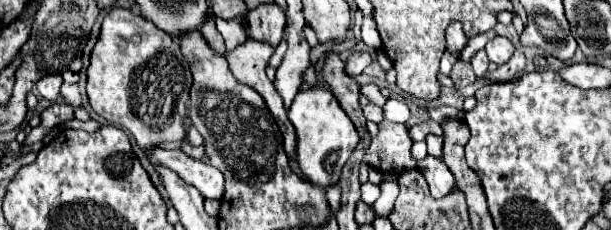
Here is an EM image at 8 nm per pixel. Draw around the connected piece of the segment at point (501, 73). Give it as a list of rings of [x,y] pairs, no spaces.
[[[515,50],[513,58],[511,58],[507,64],[503,64],[503,66],[499,66],[497,70],[485,74],[485,78],[487,78],[489,82],[509,82],[509,80],[513,80],[523,68],[525,68],[525,56],[523,56],[521,50]]]

